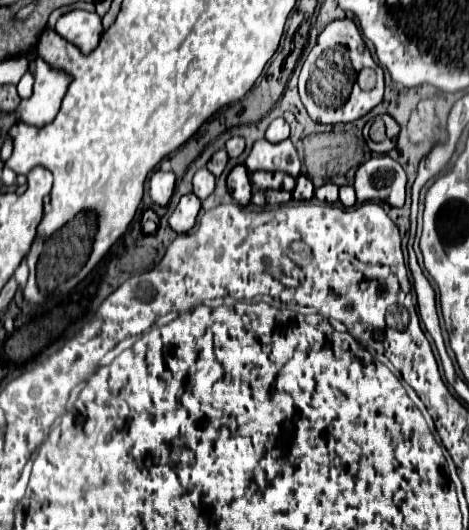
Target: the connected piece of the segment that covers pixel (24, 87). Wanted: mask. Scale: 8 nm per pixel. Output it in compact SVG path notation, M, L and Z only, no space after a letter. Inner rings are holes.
M25 72L23 78L17 84L17 92L19 92L21 98L29 98L31 96L31 88L33 88L33 74Z

